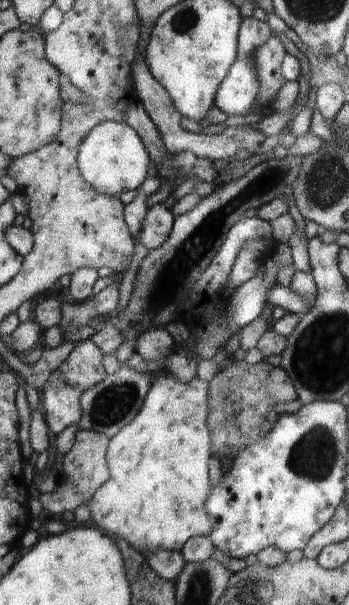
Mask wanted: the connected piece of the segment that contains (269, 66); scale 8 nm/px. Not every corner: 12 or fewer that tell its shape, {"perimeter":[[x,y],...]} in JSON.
{"perimeter":[[271,36],[256,51],[261,108],[286,84],[283,43]]}

